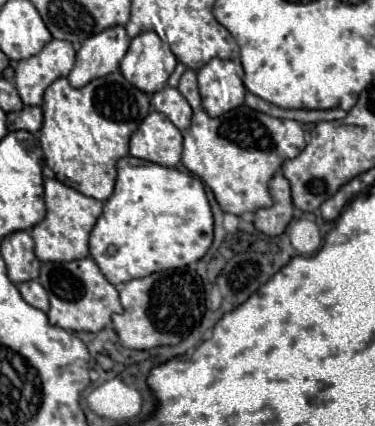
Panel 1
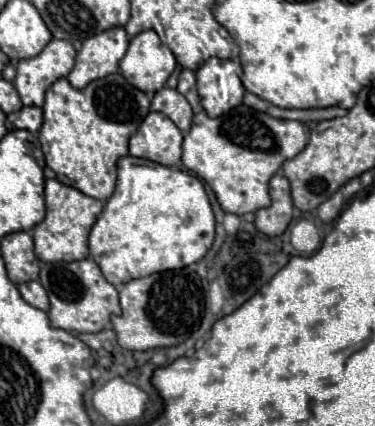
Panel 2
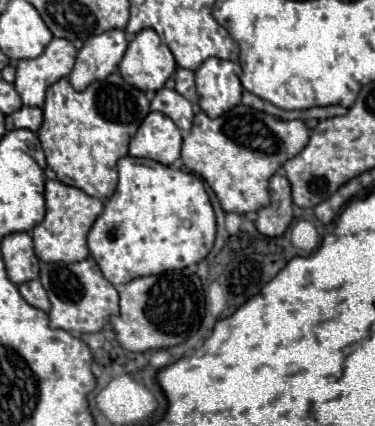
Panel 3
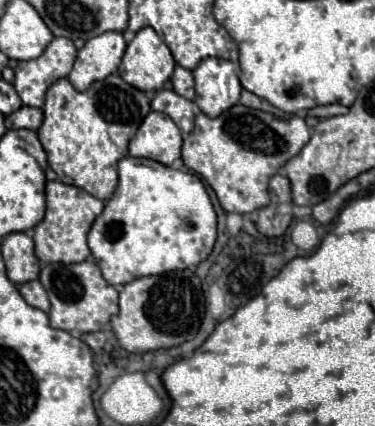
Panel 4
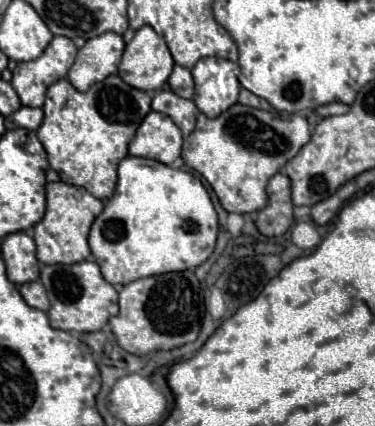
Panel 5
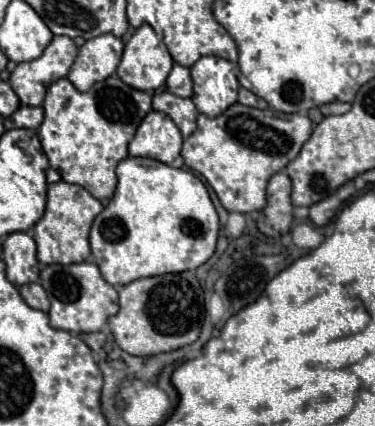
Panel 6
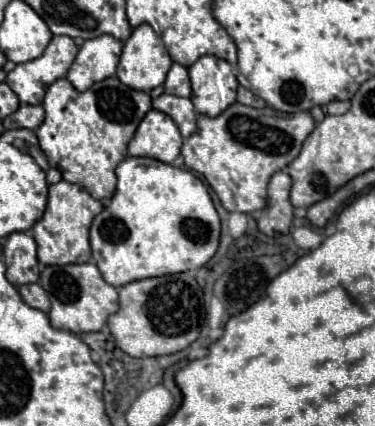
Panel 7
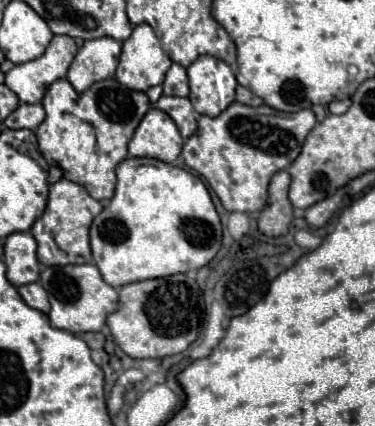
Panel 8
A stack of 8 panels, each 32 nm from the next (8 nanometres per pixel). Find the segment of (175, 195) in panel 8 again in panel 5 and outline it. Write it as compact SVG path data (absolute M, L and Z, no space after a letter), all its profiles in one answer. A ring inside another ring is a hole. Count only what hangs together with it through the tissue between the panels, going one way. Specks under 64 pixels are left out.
M126 156L118 164L117 175L116 192L108 200L104 210L96 216L88 236L92 256L96 258L96 264L100 266L100 272L106 282L116 286L146 276L184 272L200 266L210 258L218 236L218 214L200 178L184 170L174 170L158 160L134 156Z

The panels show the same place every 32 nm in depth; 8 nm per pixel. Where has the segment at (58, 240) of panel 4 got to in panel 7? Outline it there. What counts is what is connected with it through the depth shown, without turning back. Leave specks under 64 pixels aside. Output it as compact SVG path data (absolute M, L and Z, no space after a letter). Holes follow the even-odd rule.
M60 180L50 186L48 206L32 228L34 240L38 244L38 260L46 266L64 266L64 264L84 264L90 260L90 242L88 230L96 214L102 212L102 202L94 200L82 186Z

